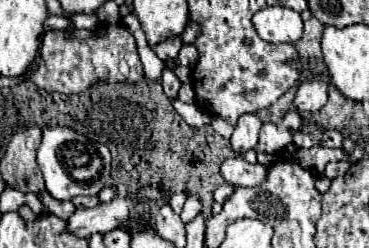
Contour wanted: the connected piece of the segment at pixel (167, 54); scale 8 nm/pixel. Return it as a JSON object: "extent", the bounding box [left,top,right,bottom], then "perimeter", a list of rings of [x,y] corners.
{"extent":[151,36,183,62],"perimeter":[[[171,36],[171,38],[165,38],[163,42],[157,42],[155,46],[151,46],[151,50],[153,50],[163,62],[167,62],[167,60],[175,60],[175,58],[177,58],[181,46],[183,46],[181,36]]]}

